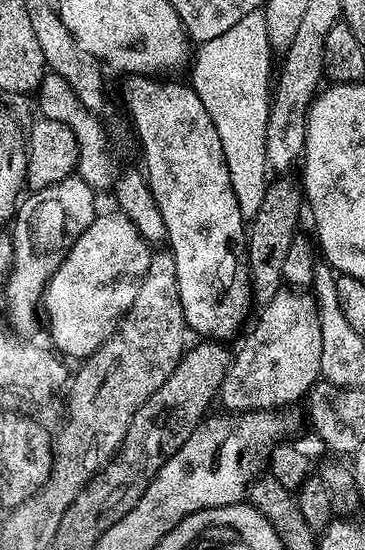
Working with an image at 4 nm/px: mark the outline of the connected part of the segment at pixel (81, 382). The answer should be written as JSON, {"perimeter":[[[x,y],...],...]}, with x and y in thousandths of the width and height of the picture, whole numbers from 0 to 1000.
{"perimeter":[[[463,455],[419,458],[370,551],[353,562],[351,575],[332,584],[323,604],[268,640],[238,651],[222,662],[227,667],[214,682],[200,684],[186,733],[186,775],[178,776],[175,789],[159,795],[159,833],[148,842],[156,855],[186,853],[195,845],[282,849],[340,815],[345,787],[356,784],[367,755],[482,673],[496,645],[515,631],[510,613],[518,609],[496,531],[488,529],[485,478]]]}

